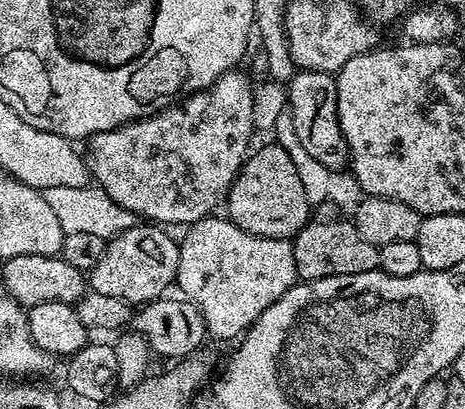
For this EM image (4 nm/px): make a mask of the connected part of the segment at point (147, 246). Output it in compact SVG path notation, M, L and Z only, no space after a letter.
M137 222L134 228L126 227L106 243L105 252L88 273L88 287L134 306L162 299L168 293L165 291L174 287L181 249L180 243L165 232L168 231L164 227L152 222Z

